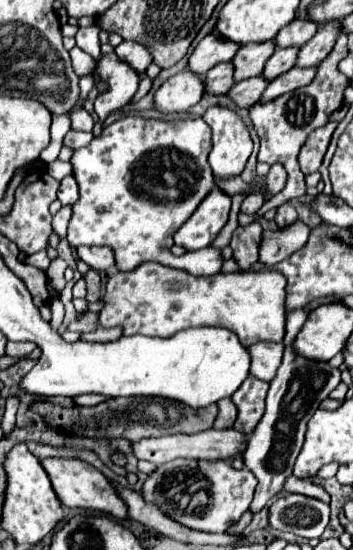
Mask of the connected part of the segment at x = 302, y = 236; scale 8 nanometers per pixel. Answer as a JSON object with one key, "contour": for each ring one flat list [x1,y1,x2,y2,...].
{"contour":[[293,222,291,226,279,230,263,230,263,238,259,244,259,262,265,266,273,266,293,252,305,246,309,240,309,226,303,222]]}

